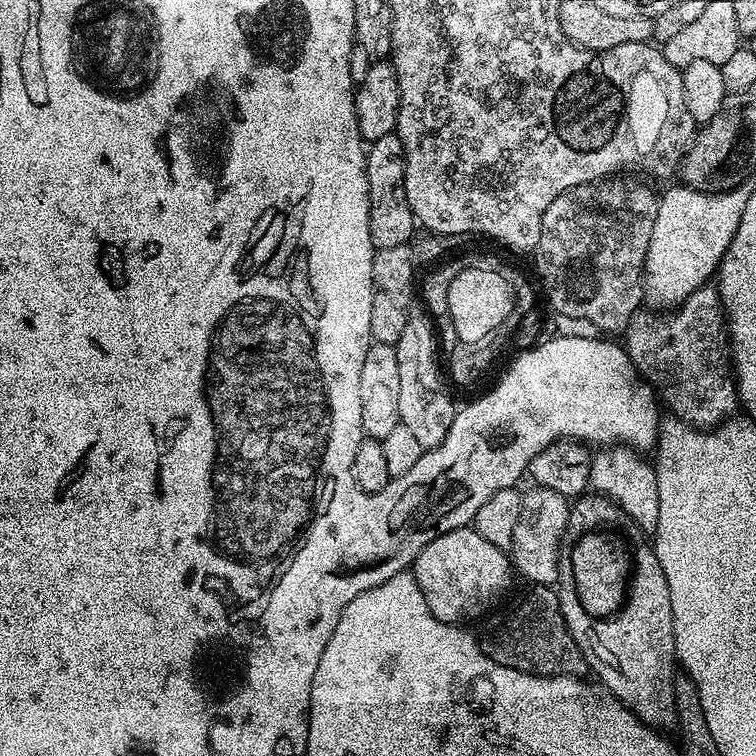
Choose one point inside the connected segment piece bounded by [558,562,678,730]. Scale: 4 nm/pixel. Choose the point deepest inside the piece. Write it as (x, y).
(632, 656)

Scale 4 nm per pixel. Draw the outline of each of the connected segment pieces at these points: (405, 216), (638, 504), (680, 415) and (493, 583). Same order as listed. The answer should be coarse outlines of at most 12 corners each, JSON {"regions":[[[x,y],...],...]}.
{"regions":[[[391,132],[364,153],[373,249],[408,244],[406,154]],[[601,447],[588,482],[655,533],[658,478],[641,453]],[[720,293],[623,333],[636,371],[693,428],[738,408]],[[471,526],[412,561],[434,618],[483,617],[514,577],[509,553]]]}

